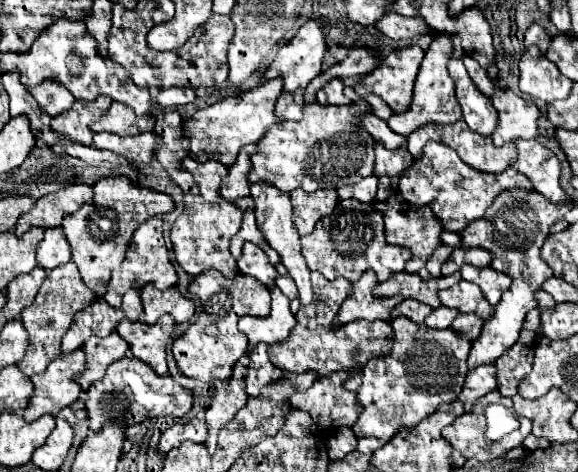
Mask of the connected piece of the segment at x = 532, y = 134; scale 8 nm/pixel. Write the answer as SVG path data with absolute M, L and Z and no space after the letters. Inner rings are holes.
M503 86L495 90L491 102L499 112L499 126L491 136L495 146L503 146L517 138L537 138L537 120L541 112L533 102L515 96L509 88Z

